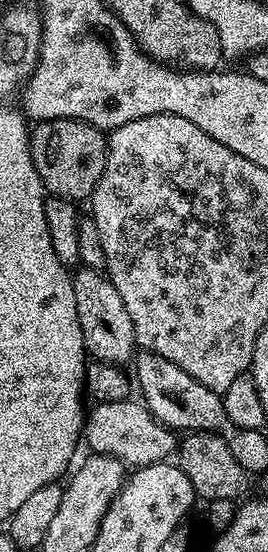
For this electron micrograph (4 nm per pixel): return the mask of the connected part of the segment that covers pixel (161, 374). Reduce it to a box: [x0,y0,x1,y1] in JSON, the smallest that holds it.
[134,352,233,434]

